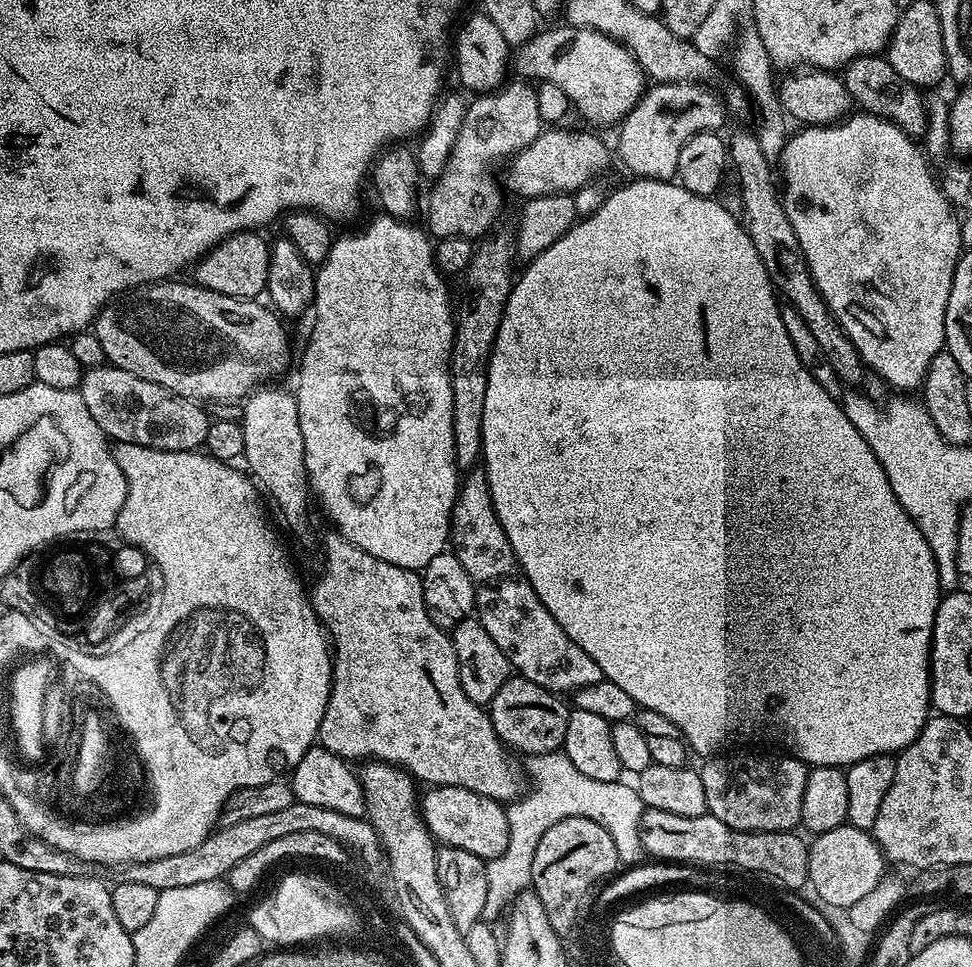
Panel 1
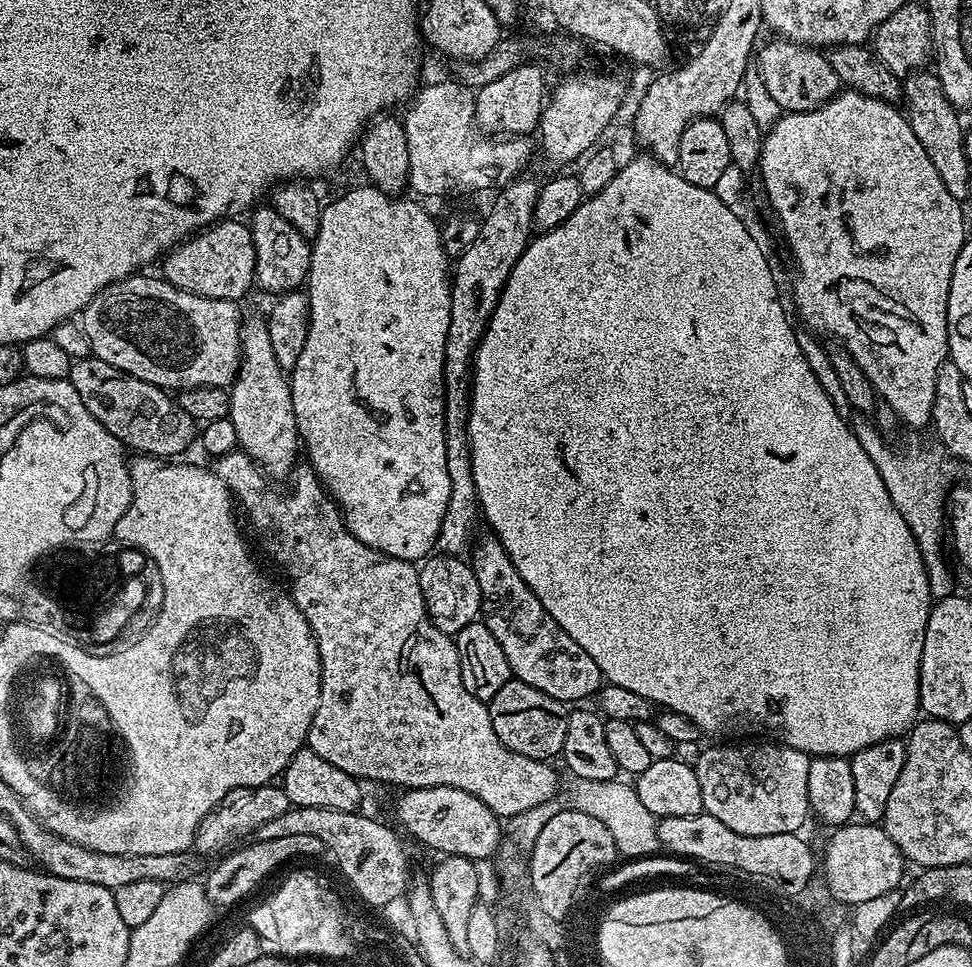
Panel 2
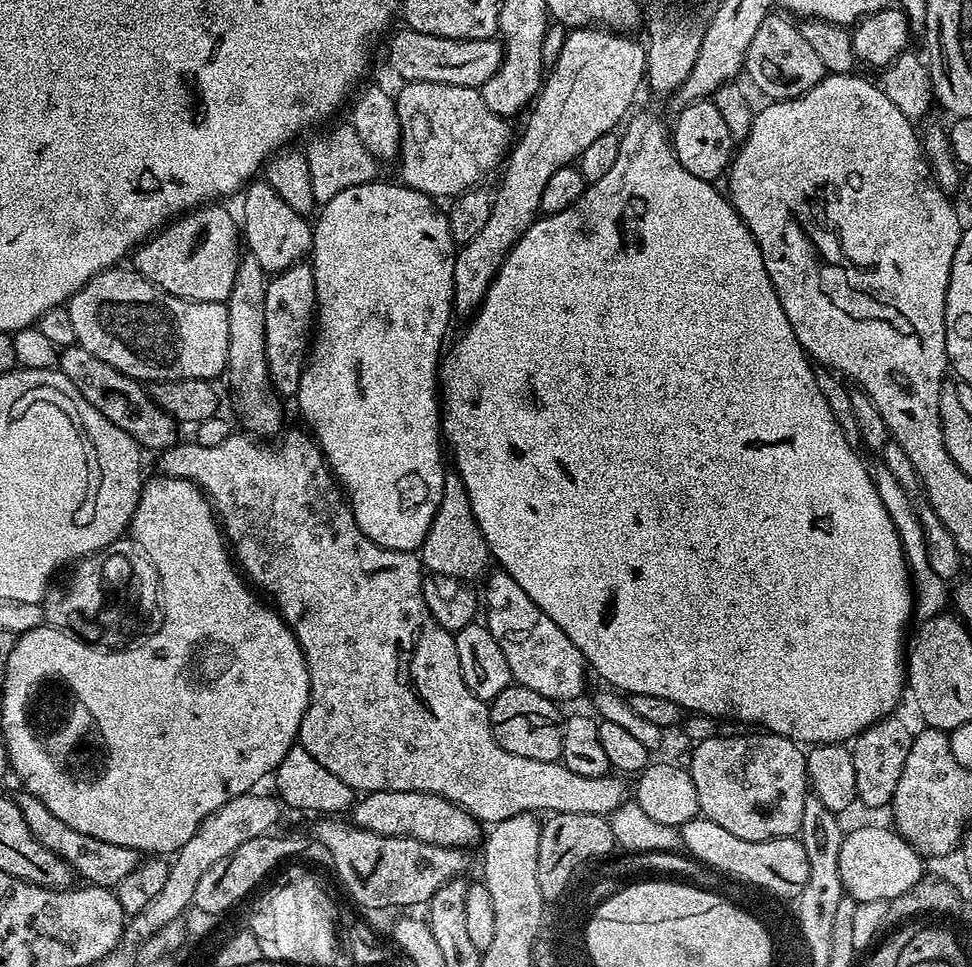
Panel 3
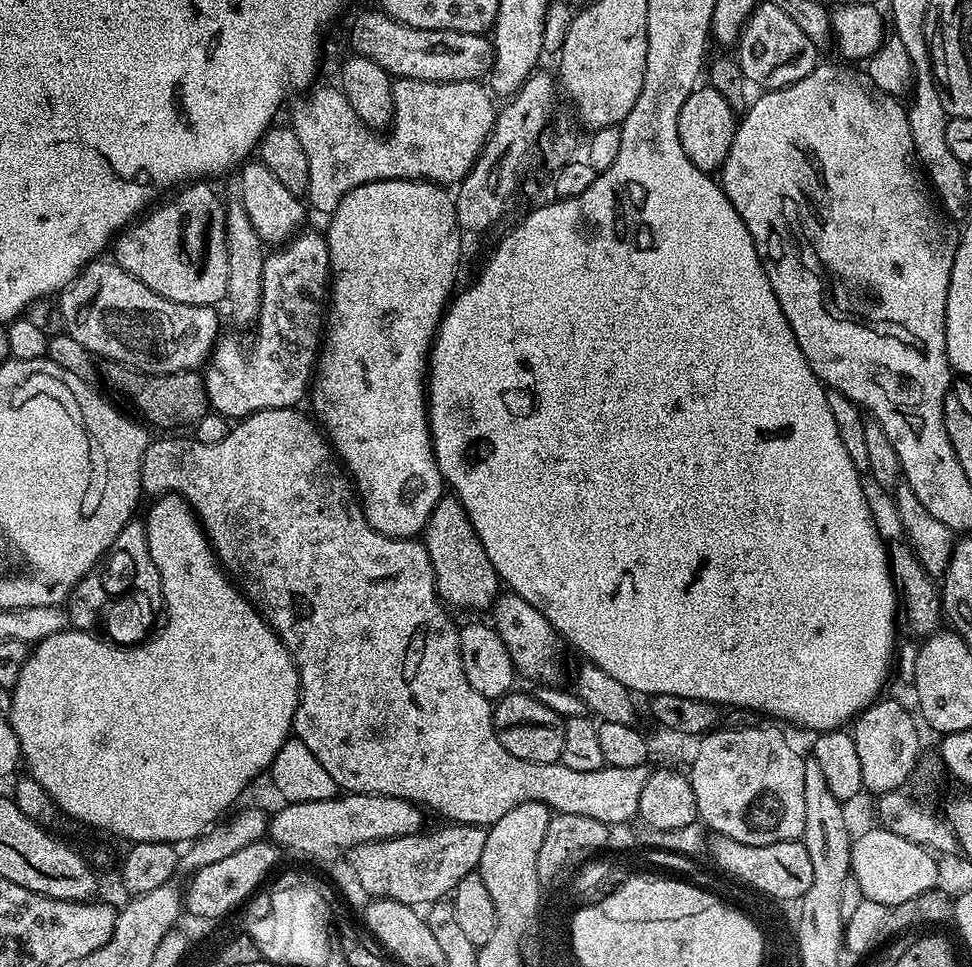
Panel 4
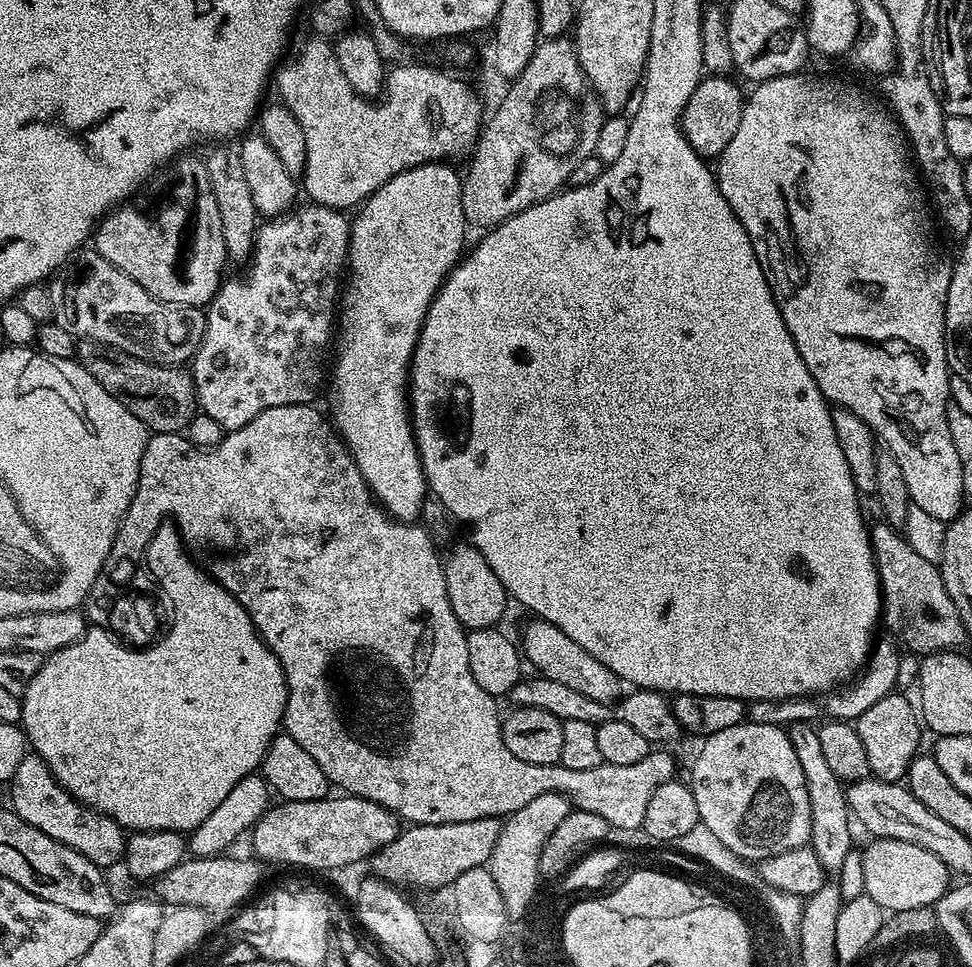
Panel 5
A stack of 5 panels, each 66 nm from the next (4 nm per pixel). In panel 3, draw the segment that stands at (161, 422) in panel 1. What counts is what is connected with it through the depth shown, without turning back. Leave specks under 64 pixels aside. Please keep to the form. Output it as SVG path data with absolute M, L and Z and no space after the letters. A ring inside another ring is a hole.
M80 345L65 346L57 355L57 369L69 378L75 389L104 418L113 422L114 426L126 430L130 438L140 443L141 449L156 448L163 450L173 448L178 442L176 428L178 421L167 413L162 406L152 399L151 391L141 381L131 379L128 375L114 370L90 351Z

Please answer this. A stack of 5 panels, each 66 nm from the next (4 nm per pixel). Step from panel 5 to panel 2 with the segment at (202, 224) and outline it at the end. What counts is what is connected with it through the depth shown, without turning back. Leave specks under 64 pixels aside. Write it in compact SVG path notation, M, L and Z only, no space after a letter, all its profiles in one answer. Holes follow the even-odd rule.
M225 218L177 244L163 257L163 279L178 290L198 294L202 298L243 301L242 298L256 284L256 255L251 227L240 218Z

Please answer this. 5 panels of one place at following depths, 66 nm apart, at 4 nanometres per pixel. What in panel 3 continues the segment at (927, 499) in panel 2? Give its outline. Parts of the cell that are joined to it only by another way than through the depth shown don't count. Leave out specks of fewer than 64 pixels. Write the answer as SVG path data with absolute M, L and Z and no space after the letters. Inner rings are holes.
M872 464L870 471L872 481L876 483L878 498L882 498L882 506L886 506L886 514L896 527L896 533L900 539L900 545L904 551L904 558L908 562L908 571L910 573L910 583L914 589L914 616L917 621L923 622L941 615L945 611L944 607L950 604L949 585L934 572L930 566L930 559L927 553L926 538L923 534L923 528L919 522L919 516L916 513L916 504L913 497L904 491L901 485L895 481L893 474L888 469L888 464Z

